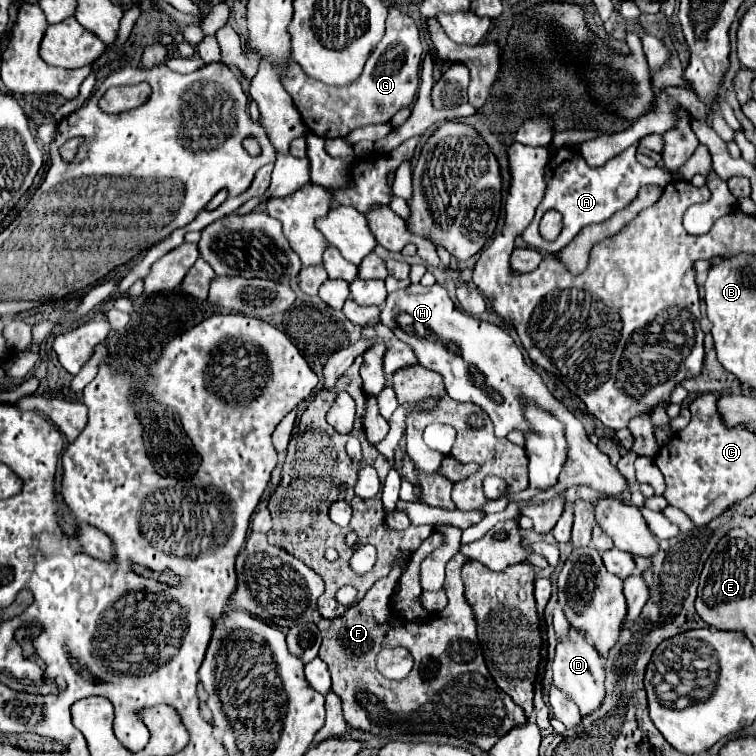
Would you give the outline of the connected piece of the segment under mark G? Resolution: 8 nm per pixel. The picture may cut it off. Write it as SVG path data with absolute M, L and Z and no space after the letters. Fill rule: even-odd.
M391 7L387 17L387 31L381 43L369 55L365 69L357 81L341 87L325 85L309 75L303 75L303 69L295 61L289 61L287 71L281 77L281 83L285 91L291 95L295 107L299 109L307 129L311 129L323 139L345 137L355 127L389 121L401 107L409 107L415 101L419 89L421 53L423 47L413 19Z

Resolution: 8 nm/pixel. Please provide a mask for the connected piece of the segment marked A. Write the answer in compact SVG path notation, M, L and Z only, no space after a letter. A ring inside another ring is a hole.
M636 145L627 148L617 157L610 159L607 165L603 165L601 169L593 169L585 163L585 159L579 155L577 149L557 149L553 153L553 157L549 159L545 173L547 173L547 189L543 201L536 209L533 223L529 225L529 229L523 233L523 241L533 247L533 249L541 249L545 253L559 253L585 225L591 223L603 223L607 221L615 211L623 209L625 205L629 205L629 201L633 201L639 193L639 189L643 185L659 185L665 187L671 181L671 173L663 171L659 167L643 167L639 165L636 159ZM555 209L563 215L563 229L561 235L555 241L545 241L539 235L539 224L541 217L549 211Z

